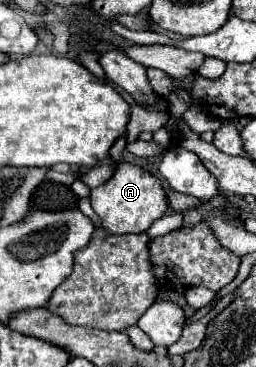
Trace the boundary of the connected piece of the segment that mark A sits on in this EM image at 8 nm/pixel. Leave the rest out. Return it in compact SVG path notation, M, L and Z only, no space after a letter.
M119 162L115 166L115 174L103 186L91 190L91 206L103 222L103 228L109 234L139 234L147 232L155 220L165 216L167 212L167 194L157 176L143 170L131 162Z

